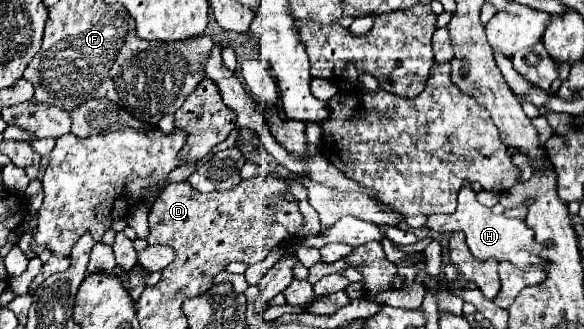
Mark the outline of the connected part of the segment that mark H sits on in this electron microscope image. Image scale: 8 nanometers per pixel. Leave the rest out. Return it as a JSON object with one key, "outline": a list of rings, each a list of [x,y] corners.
{"outline":[[[471,182],[463,184],[459,190],[459,204],[457,210],[453,214],[439,214],[439,216],[429,216],[427,218],[427,228],[433,232],[455,232],[455,230],[463,230],[465,232],[465,240],[469,250],[473,252],[475,258],[479,260],[487,260],[487,258],[495,258],[499,262],[507,260],[519,268],[527,268],[527,266],[545,266],[545,262],[539,258],[543,244],[533,240],[533,232],[531,228],[527,228],[525,220],[519,218],[507,218],[507,216],[497,216],[491,212],[491,208],[483,206],[477,202],[475,198],[475,190],[471,186]]]}

